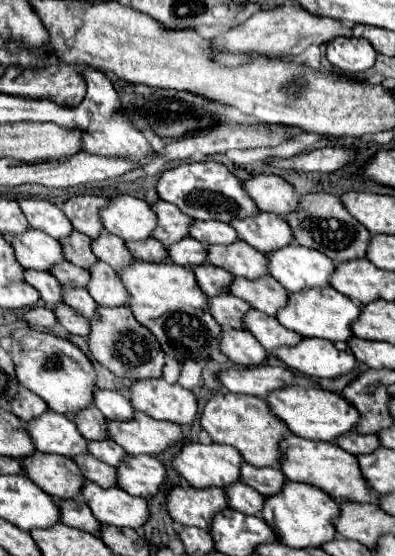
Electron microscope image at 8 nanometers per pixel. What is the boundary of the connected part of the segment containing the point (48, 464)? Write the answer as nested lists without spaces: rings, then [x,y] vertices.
[[[35,452],[23,458],[21,466],[25,474],[49,496],[59,500],[81,496],[85,476],[81,476],[81,470],[77,470],[75,460],[57,454]]]

